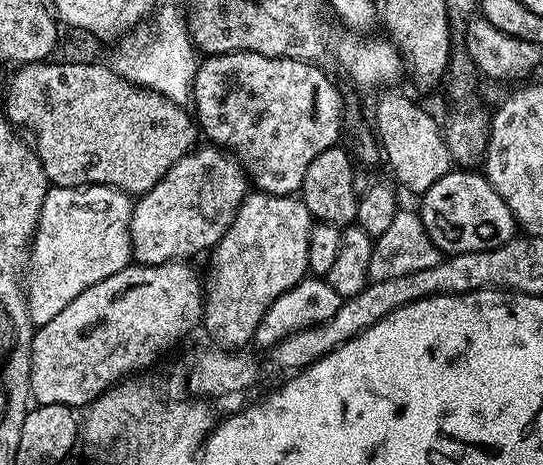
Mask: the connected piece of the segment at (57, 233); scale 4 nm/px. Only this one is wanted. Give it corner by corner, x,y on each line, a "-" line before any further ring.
108,185
48,188
35,238
29,246
25,274
29,315
35,326
49,323
49,319
65,311
81,291
132,264
132,208
133,201
128,194

